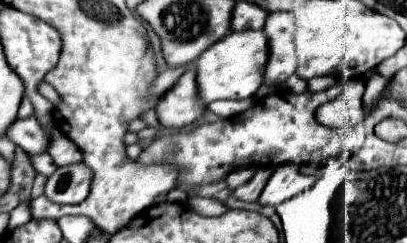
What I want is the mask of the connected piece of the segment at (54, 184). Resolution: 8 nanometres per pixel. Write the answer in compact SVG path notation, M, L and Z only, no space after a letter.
M71 164L61 166L55 170L53 176L49 176L45 186L45 196L51 202L59 204L73 204L83 202L89 194L91 184L91 170L85 168L85 164Z

